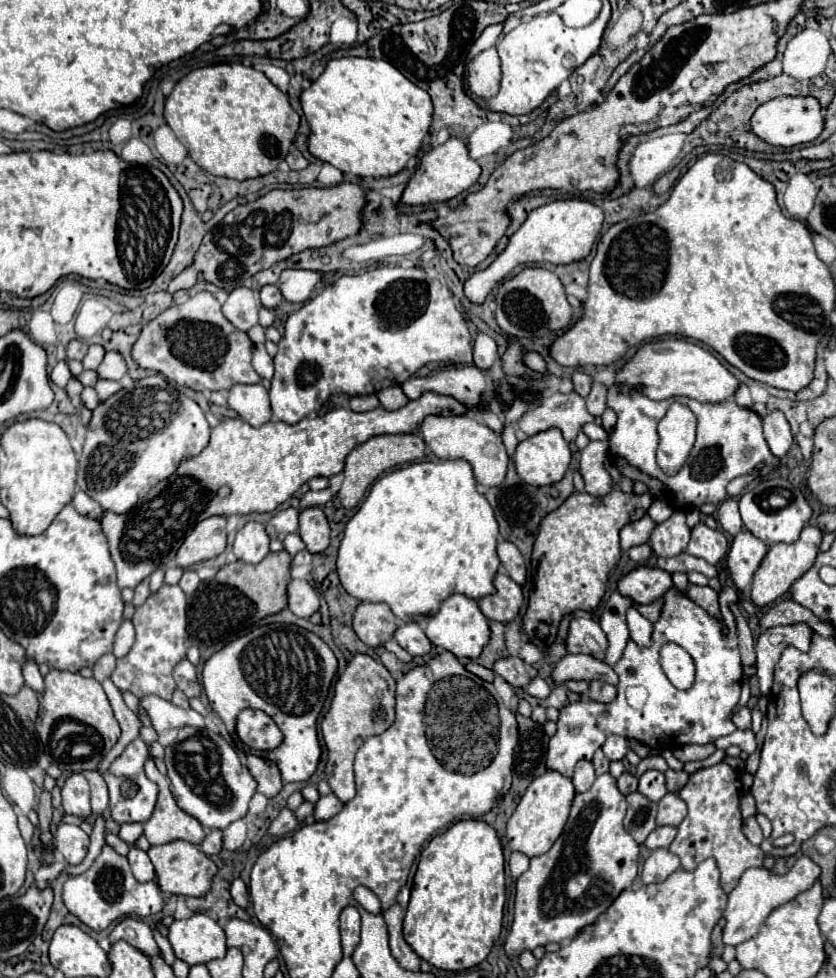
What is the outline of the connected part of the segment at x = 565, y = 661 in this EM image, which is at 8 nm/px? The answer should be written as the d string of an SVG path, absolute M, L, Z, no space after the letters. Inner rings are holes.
M565 655L551 671L551 679L555 685L565 685L567 681L605 681L617 685L615 671L599 659L591 659L591 655Z

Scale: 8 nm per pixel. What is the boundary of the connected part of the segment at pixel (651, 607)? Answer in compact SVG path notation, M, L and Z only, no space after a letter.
M661 598L661 600L656 600L653 603L647 605L635 604L633 607L635 607L635 609L637 609L644 617L649 619L649 621L654 623L660 617L663 603L664 601Z

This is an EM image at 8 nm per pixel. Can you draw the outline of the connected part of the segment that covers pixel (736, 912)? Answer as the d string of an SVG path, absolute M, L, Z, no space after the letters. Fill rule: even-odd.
M799 857L795 867L791 867L791 871L787 875L771 875L767 869L747 869L739 881L739 885L729 893L729 901L727 907L723 911L723 919L725 919L725 927L723 927L723 943L737 947L739 943L751 939L757 935L761 923L767 919L767 915L791 901L797 893L807 891L815 879L819 879L819 865L813 863L809 857Z

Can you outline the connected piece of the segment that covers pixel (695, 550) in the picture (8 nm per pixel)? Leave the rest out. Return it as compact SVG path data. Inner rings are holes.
M699 523L691 529L691 541L689 541L689 555L701 557L711 565L717 565L729 550L729 543L721 531L709 529L707 525Z

